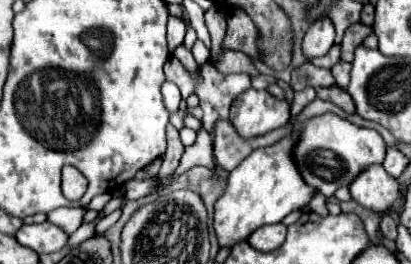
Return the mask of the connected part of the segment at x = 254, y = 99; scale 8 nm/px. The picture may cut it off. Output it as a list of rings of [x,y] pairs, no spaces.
[[[248,89],[230,107],[230,123],[242,139],[260,137],[290,121],[290,105],[268,91]]]

